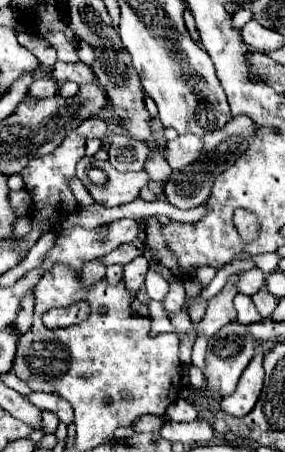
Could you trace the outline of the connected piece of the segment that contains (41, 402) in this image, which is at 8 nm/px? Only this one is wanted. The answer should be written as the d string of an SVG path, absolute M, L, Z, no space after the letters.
M32 392L32 394L28 394L26 398L28 398L28 402L32 402L38 410L48 410L48 412L56 414L58 420L64 422L66 426L74 422L74 410L72 410L72 406L70 406L64 398L60 398L60 396L56 396L56 394L44 394L44 392Z

